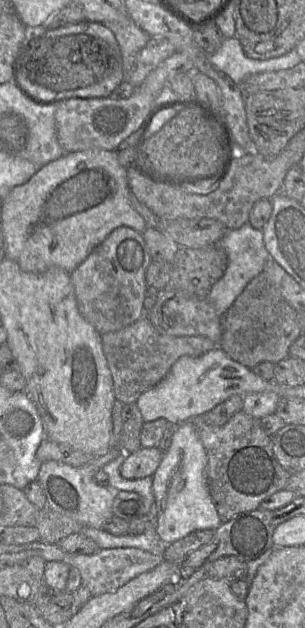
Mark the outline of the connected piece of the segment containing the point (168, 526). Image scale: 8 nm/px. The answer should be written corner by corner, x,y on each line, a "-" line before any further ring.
187,421
175,425
169,448
152,477
156,532
166,544
197,530
216,530
222,523
211,498
206,474
207,455
196,427

